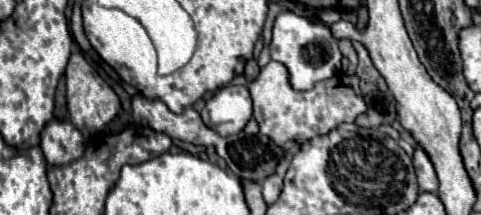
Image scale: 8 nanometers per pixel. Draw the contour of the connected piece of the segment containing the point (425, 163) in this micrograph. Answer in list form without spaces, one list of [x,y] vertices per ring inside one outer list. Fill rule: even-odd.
[[[417,145],[415,155],[413,155],[413,165],[415,165],[415,171],[417,171],[419,189],[435,193],[437,191],[437,183],[439,183],[437,181],[437,173],[435,173],[435,167],[433,167],[429,155],[419,145]]]

